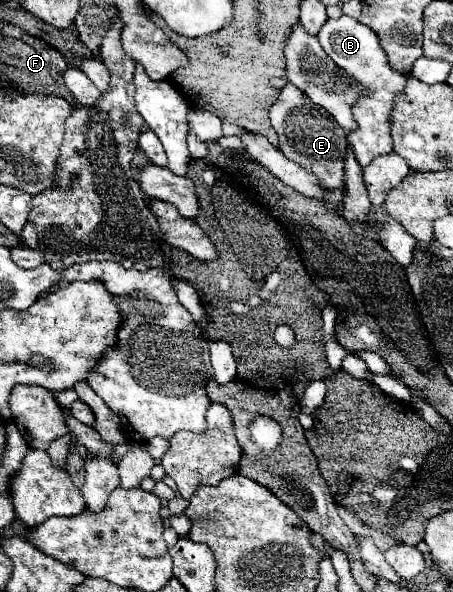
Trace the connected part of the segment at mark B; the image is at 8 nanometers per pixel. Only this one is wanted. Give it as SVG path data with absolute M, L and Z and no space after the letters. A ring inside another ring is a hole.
M341 16L337 20L327 20L317 38L319 38L323 50L327 52L327 56L337 66L341 66L345 72L349 72L367 90L367 96L361 96L353 108L353 116L355 116L359 128L349 132L349 136L347 136L357 162L365 168L373 158L377 158L381 154L389 154L393 150L391 108L393 108L395 96L403 94L407 78L403 74L391 70L391 66L387 62L387 54L379 46L375 32L371 28L363 26L355 18Z

